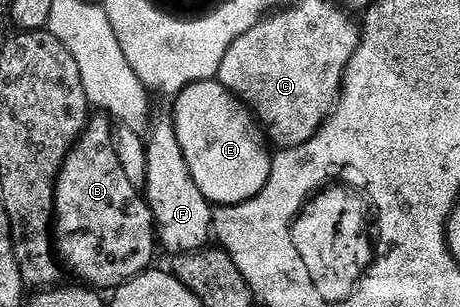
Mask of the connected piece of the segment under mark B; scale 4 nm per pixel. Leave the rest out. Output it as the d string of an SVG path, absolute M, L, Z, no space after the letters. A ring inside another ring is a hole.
M94 114L85 126L84 133L77 138L76 145L69 151L69 156L63 161L55 185L52 229L55 254L68 270L70 267L81 278L78 280L82 284L93 289L116 289L139 277L154 266L153 250L156 252L159 247L149 204L144 194L137 191L135 185L127 181L127 177L123 177L123 169L115 157L114 134L114 124L104 114Z

